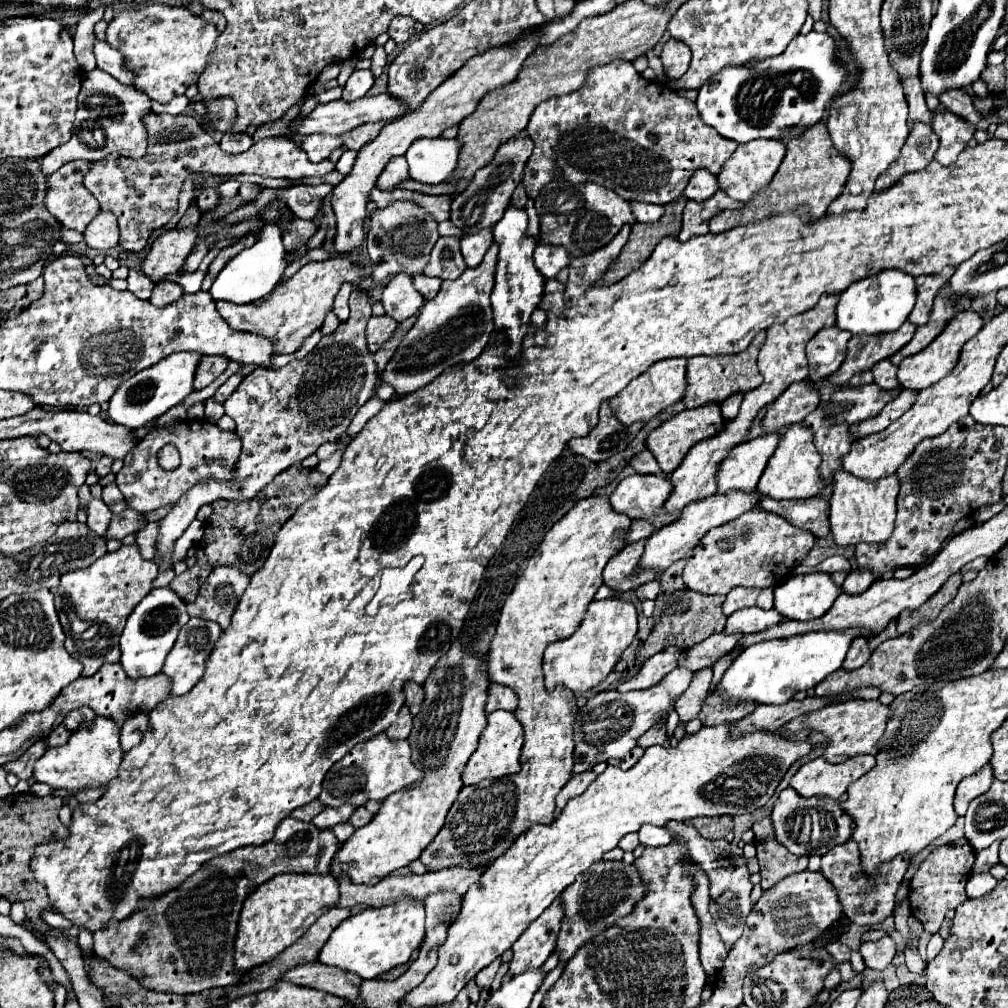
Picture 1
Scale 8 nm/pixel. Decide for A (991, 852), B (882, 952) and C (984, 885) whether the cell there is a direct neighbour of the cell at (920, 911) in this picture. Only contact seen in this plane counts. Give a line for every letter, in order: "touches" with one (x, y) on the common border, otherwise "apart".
A: touches (974, 860)
B: apart
C: touches (965, 885)

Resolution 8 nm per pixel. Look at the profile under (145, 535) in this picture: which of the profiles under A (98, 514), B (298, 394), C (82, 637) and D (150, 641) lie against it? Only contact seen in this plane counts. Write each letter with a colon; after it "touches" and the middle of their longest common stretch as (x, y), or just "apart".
A: apart
B: touches (158, 538)
C: touches (140, 552)
D: apart

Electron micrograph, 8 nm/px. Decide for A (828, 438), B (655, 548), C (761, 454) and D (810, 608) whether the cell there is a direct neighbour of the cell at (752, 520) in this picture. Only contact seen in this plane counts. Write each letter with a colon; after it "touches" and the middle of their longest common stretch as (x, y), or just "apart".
A: apart
B: touches (719, 526)
C: apart
D: touches (783, 580)

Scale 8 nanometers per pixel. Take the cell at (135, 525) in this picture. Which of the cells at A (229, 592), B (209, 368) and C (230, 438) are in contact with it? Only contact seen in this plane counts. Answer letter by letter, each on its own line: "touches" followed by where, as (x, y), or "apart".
A: apart
B: apart
C: touches (136, 510)

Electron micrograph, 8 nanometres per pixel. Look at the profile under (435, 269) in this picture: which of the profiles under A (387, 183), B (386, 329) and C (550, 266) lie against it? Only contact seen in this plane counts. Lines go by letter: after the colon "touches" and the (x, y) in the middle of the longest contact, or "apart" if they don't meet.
A: apart
B: apart
C: apart

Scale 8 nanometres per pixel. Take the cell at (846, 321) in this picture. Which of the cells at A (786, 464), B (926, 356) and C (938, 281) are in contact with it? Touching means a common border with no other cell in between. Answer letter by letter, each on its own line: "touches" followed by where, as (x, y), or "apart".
A: apart
B: apart
C: touches (915, 298)

